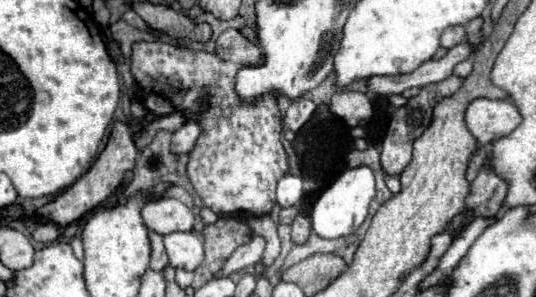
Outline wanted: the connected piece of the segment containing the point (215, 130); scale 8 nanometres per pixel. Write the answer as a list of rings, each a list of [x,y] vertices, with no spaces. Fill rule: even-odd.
[[[225,30],[217,40],[215,54],[209,52],[195,52],[189,48],[171,46],[167,42],[141,42],[133,46],[133,64],[131,72],[141,88],[139,98],[147,110],[157,116],[167,116],[175,110],[183,112],[187,118],[193,118],[199,112],[201,96],[209,94],[209,110],[199,116],[201,122],[201,136],[195,148],[189,154],[187,174],[191,184],[195,186],[197,194],[201,196],[203,204],[211,208],[215,214],[237,214],[247,212],[251,216],[265,216],[271,214],[275,206],[275,188],[277,182],[289,172],[287,152],[281,144],[281,112],[277,106],[277,98],[273,92],[259,96],[253,102],[245,102],[235,92],[235,76],[245,66],[263,66],[263,52],[259,46],[251,44],[241,32]]]

